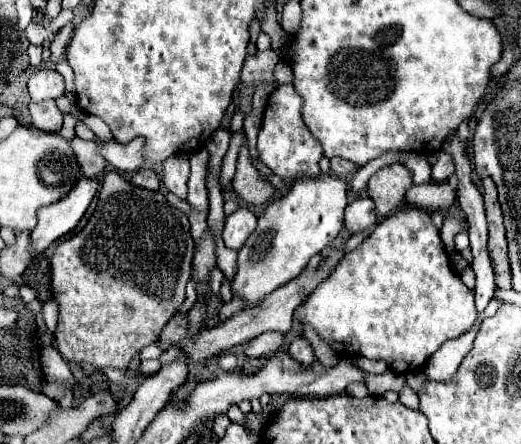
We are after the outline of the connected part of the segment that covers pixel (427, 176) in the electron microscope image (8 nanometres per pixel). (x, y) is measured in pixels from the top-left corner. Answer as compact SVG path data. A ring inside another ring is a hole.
M407 151L407 153L401 153L401 161L405 167L409 167L413 171L415 185L423 185L423 183L431 181L431 165L423 155Z

